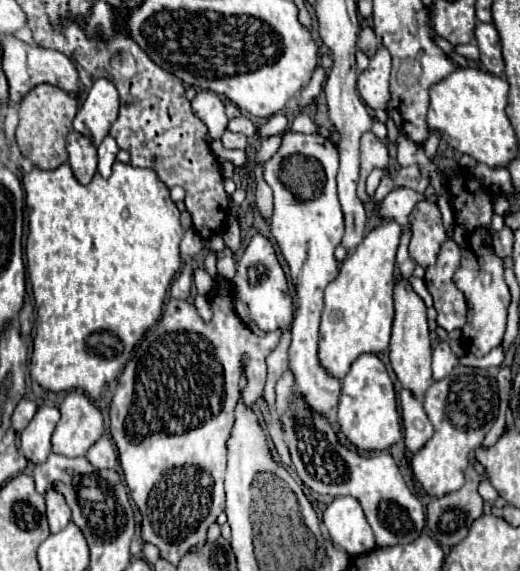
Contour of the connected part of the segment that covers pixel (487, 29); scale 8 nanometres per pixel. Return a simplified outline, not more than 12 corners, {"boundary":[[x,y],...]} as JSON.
{"boundary":[[476,24],[482,66],[504,74],[500,36],[494,24]]}

